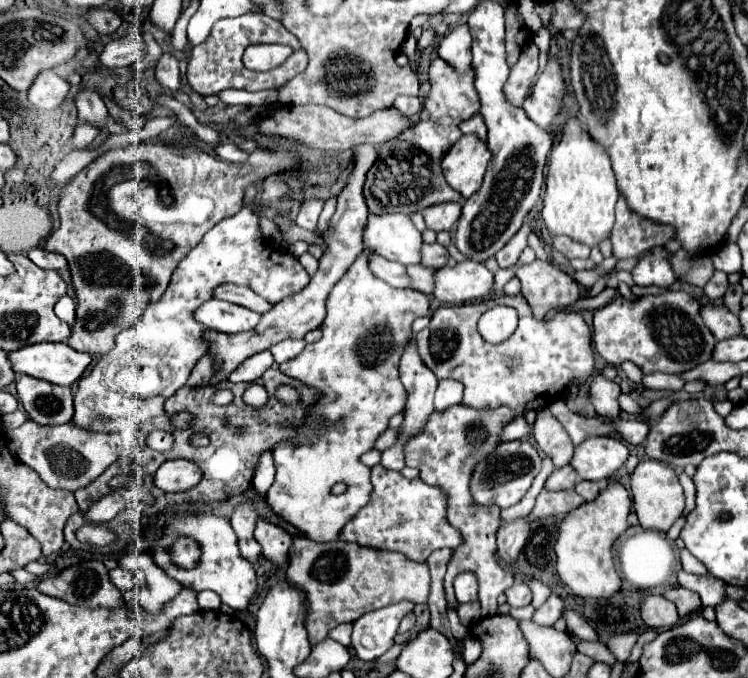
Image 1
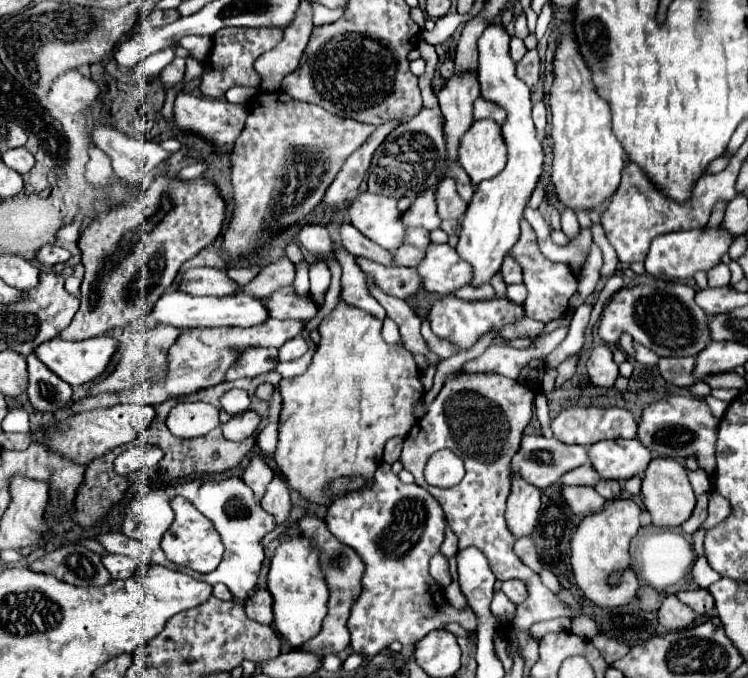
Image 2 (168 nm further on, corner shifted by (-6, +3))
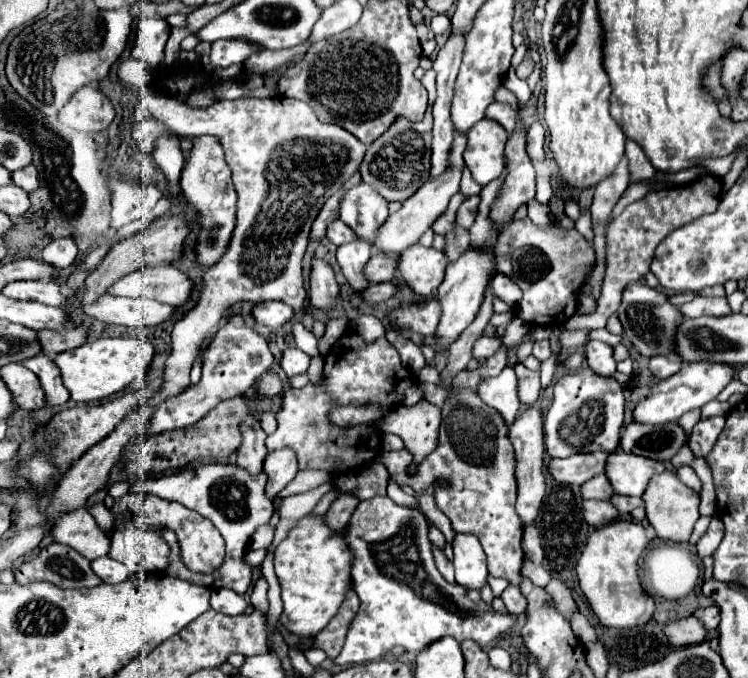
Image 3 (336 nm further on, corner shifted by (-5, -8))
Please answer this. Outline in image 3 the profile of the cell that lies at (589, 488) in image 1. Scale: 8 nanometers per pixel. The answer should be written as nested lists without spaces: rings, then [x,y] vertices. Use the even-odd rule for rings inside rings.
[[[611,495],[609,503],[611,503],[619,513],[623,513],[623,515],[625,515],[625,513],[631,513],[635,507],[643,505],[641,499],[637,499],[637,497],[625,497],[625,495]]]

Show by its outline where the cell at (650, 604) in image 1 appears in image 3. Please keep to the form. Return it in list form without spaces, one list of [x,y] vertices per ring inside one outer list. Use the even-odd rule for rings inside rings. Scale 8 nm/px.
[[[691,615],[691,617],[685,617],[685,619],[665,625],[665,635],[673,647],[685,647],[685,645],[701,643],[707,637],[707,631],[699,623],[699,619],[695,619]]]

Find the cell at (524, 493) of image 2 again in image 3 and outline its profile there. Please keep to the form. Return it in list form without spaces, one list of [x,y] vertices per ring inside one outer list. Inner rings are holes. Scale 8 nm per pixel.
[[[535,407],[523,411],[521,417],[515,419],[515,423],[511,425],[509,437],[511,437],[513,449],[515,449],[515,457],[517,457],[517,469],[515,469],[517,503],[515,503],[515,511],[523,523],[523,527],[527,527],[527,525],[535,523],[539,509],[541,509],[543,495],[545,495],[545,475],[543,475],[545,443],[543,443],[543,415],[541,415],[541,411]]]

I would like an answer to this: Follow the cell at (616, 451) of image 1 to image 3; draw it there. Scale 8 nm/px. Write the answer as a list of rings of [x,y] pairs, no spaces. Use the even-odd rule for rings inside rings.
[[[625,451],[611,453],[605,463],[605,475],[613,485],[613,491],[631,497],[641,497],[649,479],[661,471],[665,471],[663,463]]]

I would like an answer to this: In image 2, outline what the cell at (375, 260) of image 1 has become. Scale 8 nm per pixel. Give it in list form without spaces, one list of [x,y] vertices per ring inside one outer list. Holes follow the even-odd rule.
[[[348,218],[340,224],[340,242],[352,256],[364,256],[386,266],[392,264],[392,254],[382,246],[374,244],[372,240],[368,240],[366,236],[362,236],[362,232],[358,232]]]

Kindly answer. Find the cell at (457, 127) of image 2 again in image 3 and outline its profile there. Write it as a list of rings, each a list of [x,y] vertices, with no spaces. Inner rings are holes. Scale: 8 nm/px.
[[[455,129],[455,137],[453,137],[453,147],[449,149],[449,169],[445,171],[445,175],[439,175],[437,179],[425,183],[425,187],[421,187],[421,191],[417,191],[413,197],[409,197],[403,207],[397,213],[391,213],[389,219],[385,221],[385,227],[381,227],[381,231],[377,231],[377,243],[375,247],[379,251],[397,251],[403,253],[407,247],[411,247],[413,243],[419,243],[421,235],[437,221],[437,217],[447,209],[451,195],[455,195],[459,191],[459,181],[461,181],[461,171],[465,167],[463,163],[463,151],[467,145],[467,135],[459,133]]]

